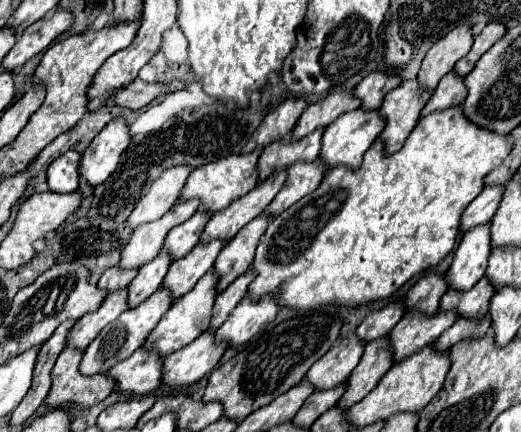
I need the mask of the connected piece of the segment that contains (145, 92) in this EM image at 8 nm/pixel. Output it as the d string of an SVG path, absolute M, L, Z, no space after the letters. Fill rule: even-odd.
M136 78L126 88L120 88L118 92L114 92L114 100L110 100L110 104L118 104L118 106L138 110L138 108L144 108L148 102L152 102L158 94L170 94L170 92L176 92L176 90L180 90L184 86L186 86L186 82L146 84L140 78Z

